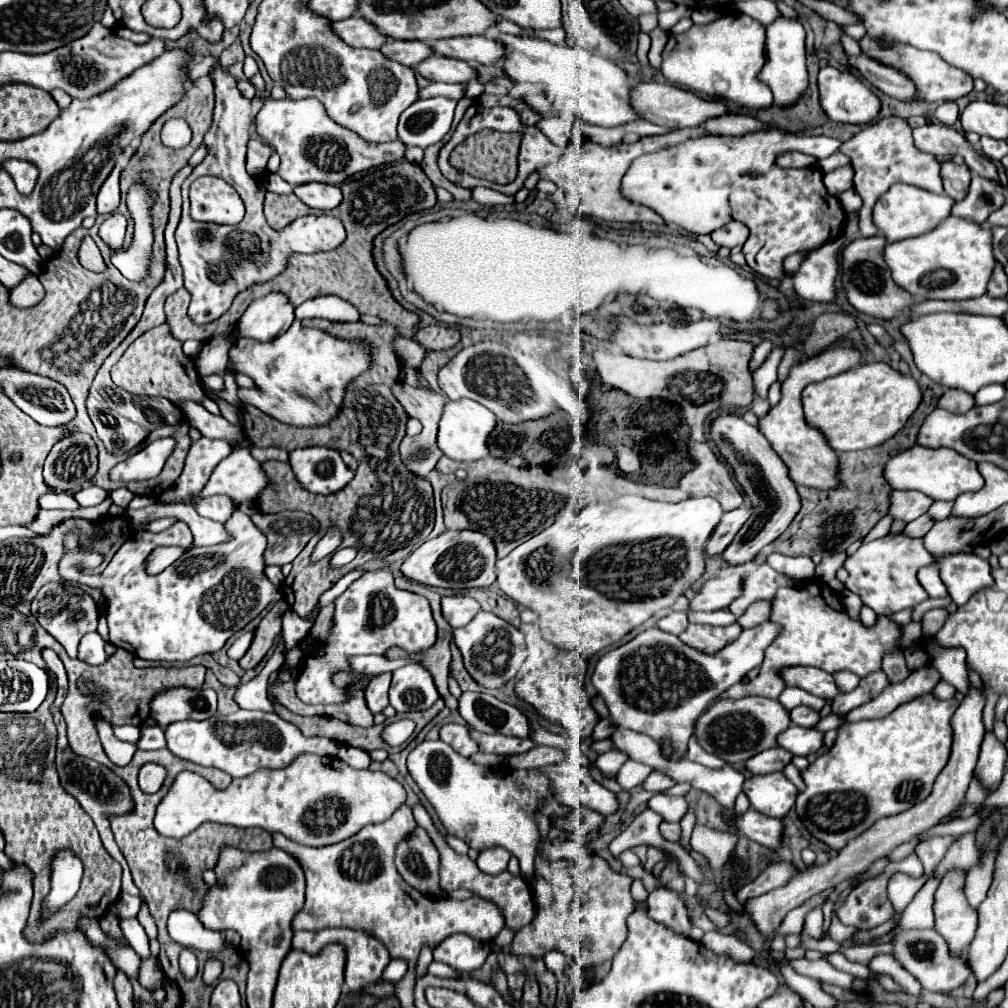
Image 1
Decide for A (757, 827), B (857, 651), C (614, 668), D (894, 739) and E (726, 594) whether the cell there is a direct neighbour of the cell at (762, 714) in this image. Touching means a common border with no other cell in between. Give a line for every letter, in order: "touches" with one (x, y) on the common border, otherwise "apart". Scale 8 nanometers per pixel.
A: apart
B: touches (745, 696)
C: touches (700, 715)
D: apart
E: apart

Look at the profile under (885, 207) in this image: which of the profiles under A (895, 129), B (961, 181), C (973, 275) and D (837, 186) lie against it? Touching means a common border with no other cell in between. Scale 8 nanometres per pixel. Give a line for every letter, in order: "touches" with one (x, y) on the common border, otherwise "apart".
A: touches (889, 188)
B: touches (949, 196)
C: touches (919, 235)
D: apart

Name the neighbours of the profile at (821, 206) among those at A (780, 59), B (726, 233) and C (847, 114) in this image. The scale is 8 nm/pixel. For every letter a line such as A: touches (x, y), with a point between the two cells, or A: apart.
A: apart
B: touches (746, 226)
C: apart

